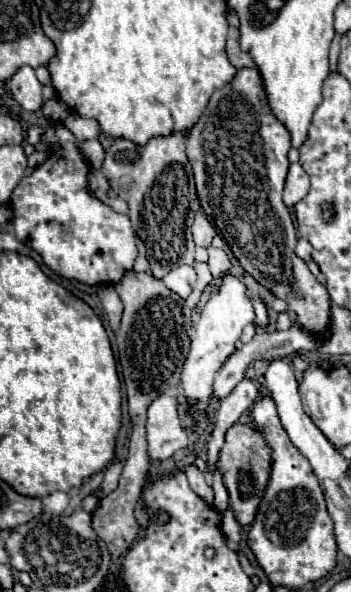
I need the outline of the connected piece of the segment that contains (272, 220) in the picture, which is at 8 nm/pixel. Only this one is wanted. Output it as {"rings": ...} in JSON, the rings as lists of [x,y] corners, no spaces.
{"rings":[[[257,67],[241,69],[231,83],[217,89],[199,123],[191,129],[187,139],[187,157],[193,165],[193,175],[197,183],[197,195],[201,207],[207,215],[213,217],[215,225],[223,233],[229,243],[233,255],[241,263],[241,267],[251,273],[261,285],[273,291],[275,297],[283,297],[289,303],[289,309],[297,313],[297,321],[301,327],[315,335],[325,335],[329,325],[329,307],[331,299],[323,285],[311,275],[307,265],[295,255],[297,231],[291,221],[289,209],[281,199],[287,169],[289,169],[289,153],[291,139],[287,127],[269,111],[269,101],[265,99],[265,87],[261,87],[261,73]]]}

